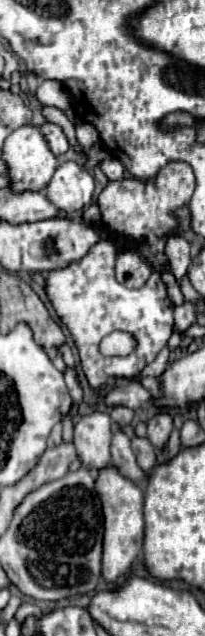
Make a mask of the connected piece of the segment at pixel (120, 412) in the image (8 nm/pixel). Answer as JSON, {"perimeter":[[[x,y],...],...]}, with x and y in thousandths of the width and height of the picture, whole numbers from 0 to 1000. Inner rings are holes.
{"perimeter":[[[556,640],[556,643],[537,646],[537,656],[546,656],[566,665],[615,668],[615,665],[634,665],[634,662],[644,662],[654,646],[634,646],[634,643],[615,643],[615,640]]]}

